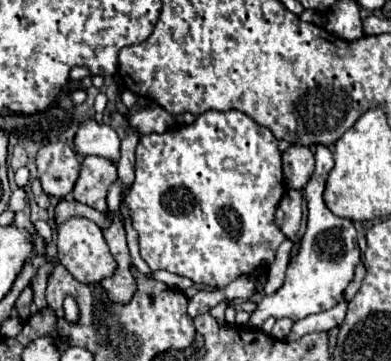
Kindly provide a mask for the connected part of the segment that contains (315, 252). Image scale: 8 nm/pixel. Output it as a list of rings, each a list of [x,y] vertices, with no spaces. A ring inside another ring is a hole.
[[[315,147],[315,173],[313,179],[305,185],[305,199],[309,207],[307,231],[299,243],[299,253],[291,259],[285,275],[285,285],[275,295],[265,295],[257,309],[251,313],[247,327],[261,329],[269,317],[289,317],[299,321],[311,313],[331,309],[333,305],[345,301],[345,287],[353,281],[353,271],[361,261],[357,231],[349,219],[333,215],[323,199],[327,177],[333,169],[333,153],[329,147]]]

